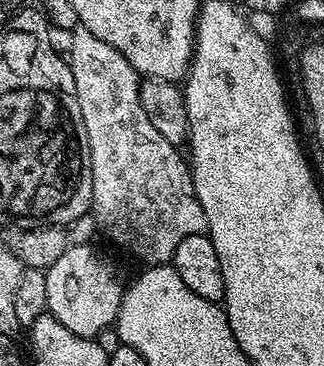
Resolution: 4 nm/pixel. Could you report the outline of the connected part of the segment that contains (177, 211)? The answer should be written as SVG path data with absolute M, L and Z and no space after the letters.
M78 25L72 31L67 61L71 76L75 76L75 92L83 116L83 128L89 141L89 159L93 173L92 217L97 217L101 230L117 246L130 250L146 267L172 263L175 248L187 236L206 233L203 208L195 196L195 184L190 163L178 147L168 143L158 129L147 120L140 103L141 82L137 69L111 44L99 40L95 32Z

